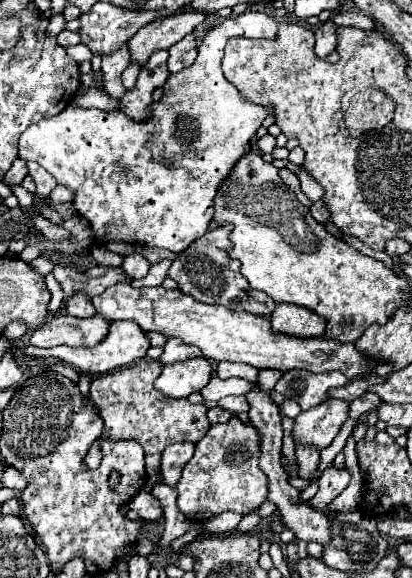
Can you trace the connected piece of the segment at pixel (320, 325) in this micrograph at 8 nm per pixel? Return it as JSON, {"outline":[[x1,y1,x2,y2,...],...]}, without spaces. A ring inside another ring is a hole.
{"outline":[[276,304,270,314,272,330,298,338,318,338,324,334,326,322,316,316,312,310,296,304]]}

